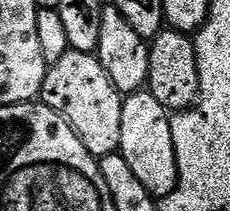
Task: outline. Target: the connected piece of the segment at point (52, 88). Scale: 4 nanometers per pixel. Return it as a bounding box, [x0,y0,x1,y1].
[39,50,123,160]

